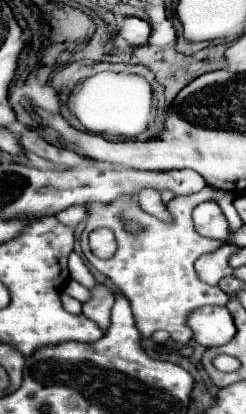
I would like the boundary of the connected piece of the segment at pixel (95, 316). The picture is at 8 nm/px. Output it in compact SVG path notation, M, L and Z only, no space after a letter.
M98 285L92 289L92 301L86 301L82 305L82 313L96 321L102 331L106 331L106 327L110 325L110 303L110 289Z

